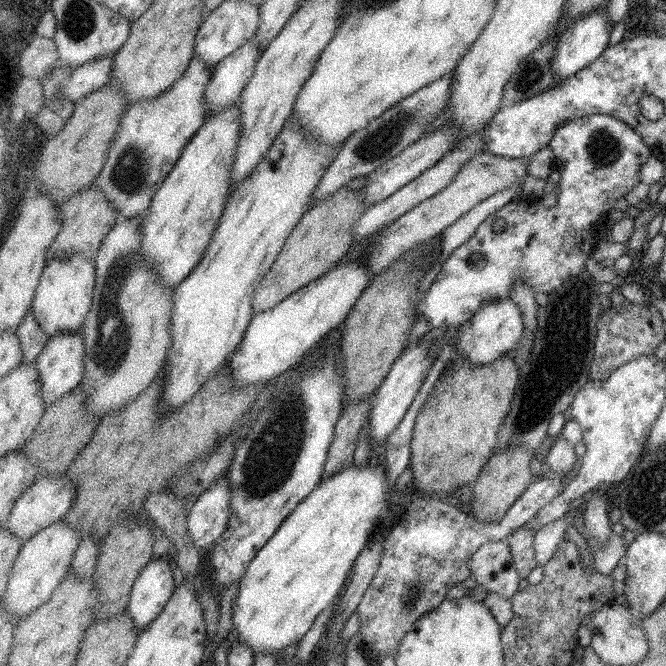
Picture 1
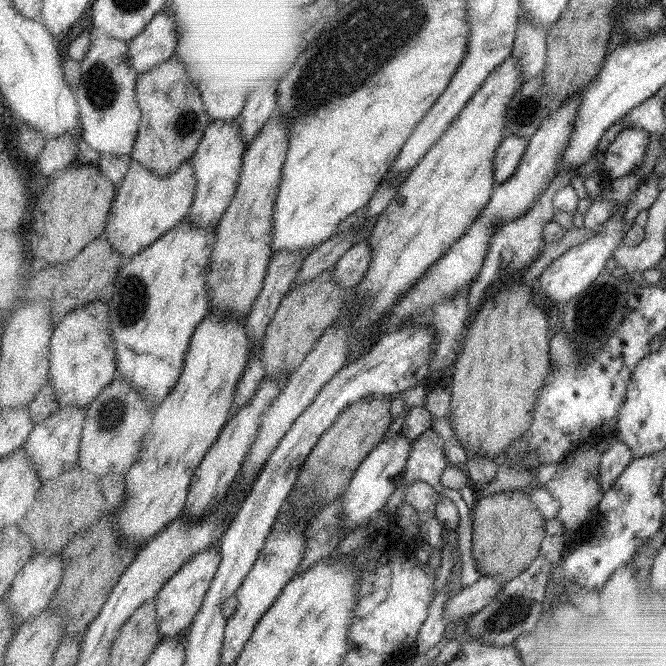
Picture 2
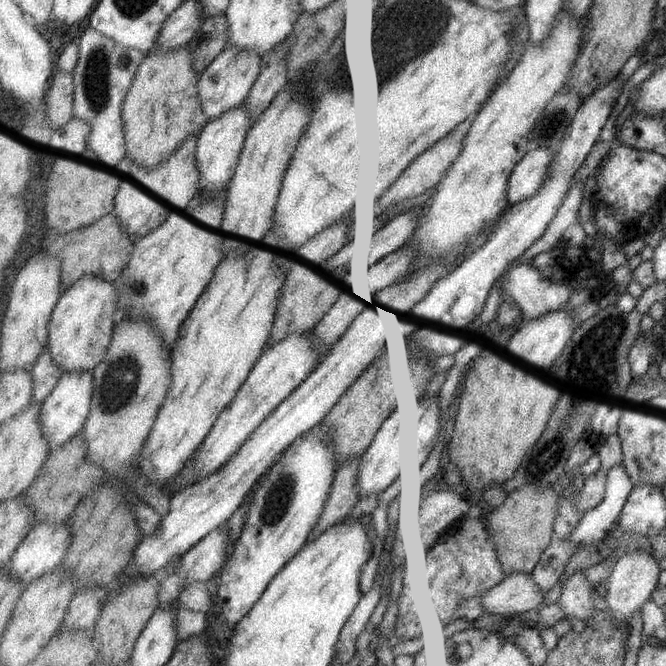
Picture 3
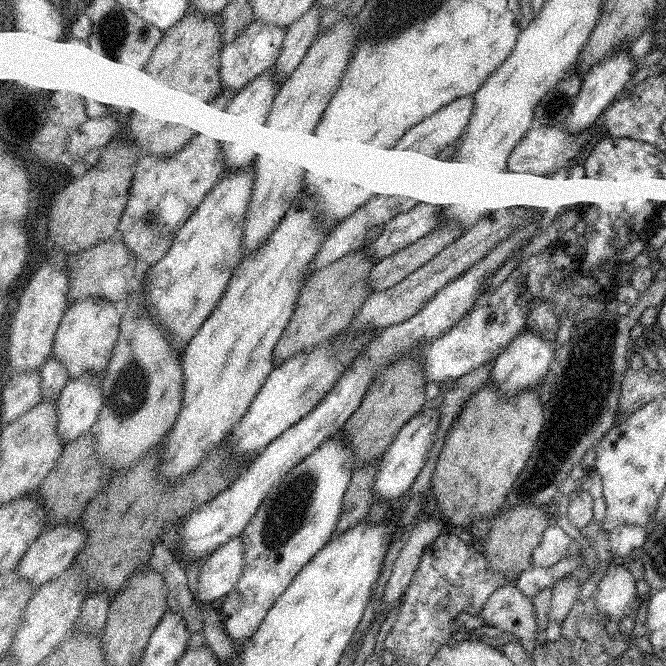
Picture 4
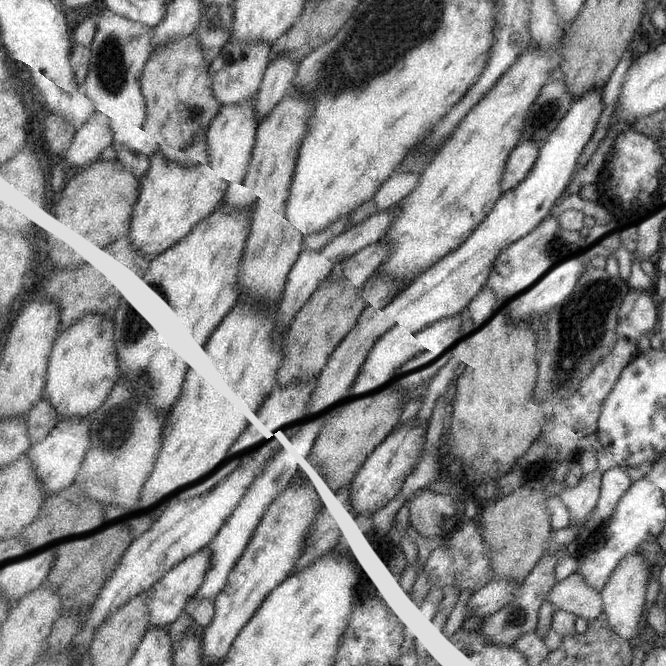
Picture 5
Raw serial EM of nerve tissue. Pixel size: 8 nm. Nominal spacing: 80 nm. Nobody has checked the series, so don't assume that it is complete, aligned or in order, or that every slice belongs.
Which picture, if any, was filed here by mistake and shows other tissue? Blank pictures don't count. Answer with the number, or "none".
none

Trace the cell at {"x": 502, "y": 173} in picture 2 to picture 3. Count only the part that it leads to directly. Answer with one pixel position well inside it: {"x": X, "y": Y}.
{"x": 529, "y": 179}

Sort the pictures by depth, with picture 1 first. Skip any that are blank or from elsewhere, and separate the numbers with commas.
1, 4, 3, 5, 2

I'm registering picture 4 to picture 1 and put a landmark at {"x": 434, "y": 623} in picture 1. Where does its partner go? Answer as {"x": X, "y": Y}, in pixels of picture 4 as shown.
{"x": 456, "y": 660}

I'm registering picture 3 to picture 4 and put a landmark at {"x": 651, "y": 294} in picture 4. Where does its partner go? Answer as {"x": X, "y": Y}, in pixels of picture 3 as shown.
{"x": 660, "y": 289}

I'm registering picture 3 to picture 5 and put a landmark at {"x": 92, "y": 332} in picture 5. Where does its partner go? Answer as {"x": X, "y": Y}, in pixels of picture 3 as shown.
{"x": 86, "y": 301}

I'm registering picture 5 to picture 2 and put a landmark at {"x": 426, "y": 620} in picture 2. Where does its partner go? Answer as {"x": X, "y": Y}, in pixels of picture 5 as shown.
{"x": 408, "y": 641}

